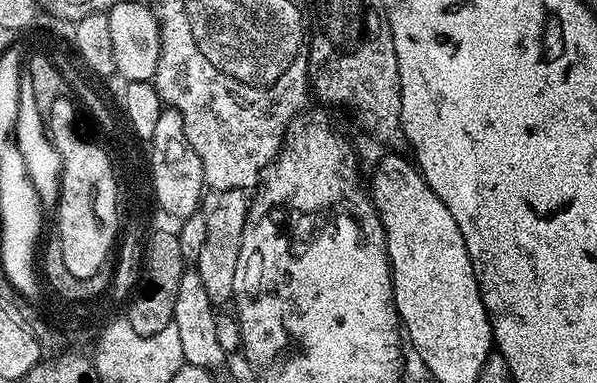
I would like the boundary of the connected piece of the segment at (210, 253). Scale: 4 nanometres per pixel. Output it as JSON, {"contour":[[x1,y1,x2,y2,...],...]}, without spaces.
{"contour":[[244,189,207,190,201,201,201,211,205,218,205,246,197,262,201,283,215,306,221,306,233,297,233,278,237,274,237,258,241,254,241,238,247,221,249,196]]}

